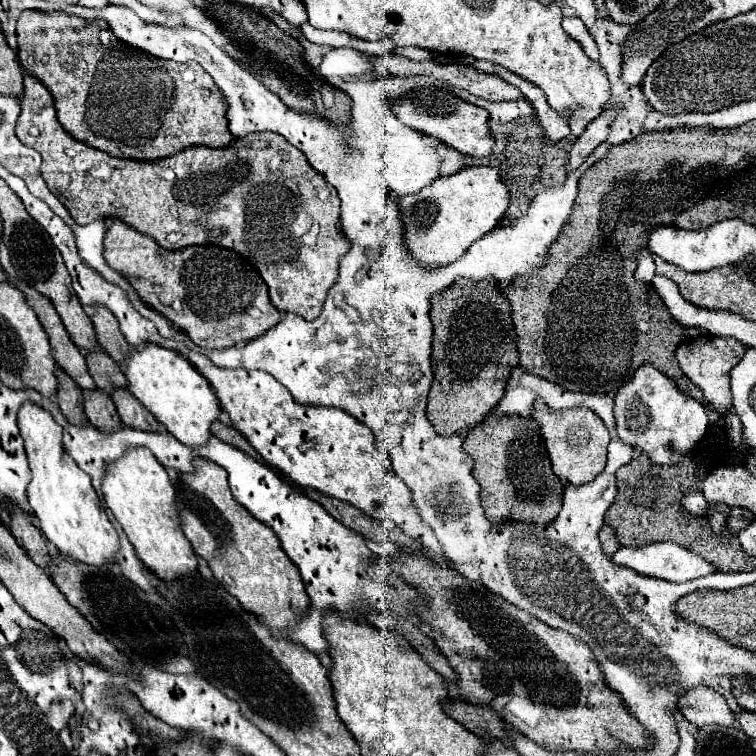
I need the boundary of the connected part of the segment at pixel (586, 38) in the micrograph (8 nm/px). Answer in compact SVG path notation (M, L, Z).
M564 17L562 27L564 27L564 31L566 31L574 41L578 41L578 43L582 45L584 53L586 53L592 61L598 61L598 47L596 47L596 43L594 43L592 35L588 33L586 25L584 25L578 17Z

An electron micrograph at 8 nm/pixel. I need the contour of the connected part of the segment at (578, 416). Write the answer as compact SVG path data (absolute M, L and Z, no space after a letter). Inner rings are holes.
M540 399L534 401L532 419L540 425L540 433L544 437L544 445L552 463L552 471L558 479L568 481L574 487L590 483L602 469L606 467L606 447L610 443L608 429L602 425L590 409L564 409L564 411L552 411L548 409Z

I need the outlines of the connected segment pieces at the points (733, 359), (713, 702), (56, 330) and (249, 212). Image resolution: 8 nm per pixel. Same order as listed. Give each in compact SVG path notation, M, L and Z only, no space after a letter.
M714 335L688 339L676 351L676 359L684 375L704 391L704 397L710 401L708 411L716 411L720 417L726 417L726 413L730 411L730 369L738 363L738 357L742 357L742 353L744 345L738 339Z
M690 689L690 693L686 693L686 697L682 697L680 701L680 713L696 727L736 725L736 717L728 707L726 699L720 693L714 693L712 689Z
M52 323L52 335L54 335L54 339L50 339L50 337L48 339L50 347L52 347L52 355L58 363L58 367L62 371L66 371L78 383L80 389L84 389L84 391L96 389L94 379L88 373L86 359L78 351L78 347L72 345L63 323Z
M24 73L24 97L22 97L22 111L16 123L16 135L18 139L28 145L34 147L40 155L42 155L42 167L40 167L40 175L46 181L48 189L66 205L70 217L78 223L78 225L86 225L106 217L114 217L120 219L122 223L130 225L132 229L136 229L142 235L152 237L154 241L158 241L158 245L162 245L164 249L176 251L176 249L184 249L190 245L218 245L218 247L226 247L242 257L246 257L256 271L260 273L260 277L264 279L264 283L268 285L268 295L270 295L270 303L278 309L278 311L286 311L286 313L296 313L300 317L318 317L320 309L324 305L326 293L330 289L330 285L334 285L336 281L336 273L338 273L338 257L342 257L342 253L346 253L348 245L346 245L346 237L342 237L342 233L338 233L338 213L340 213L340 201L338 195L334 193L332 185L326 185L326 179L316 173L314 169L310 169L306 165L306 159L302 157L302 153L298 153L298 149L294 149L288 141L282 141L282 137L272 135L272 133L252 133L250 137L244 139L236 139L232 141L228 147L224 149L210 149L210 147L190 147L184 149L178 155L166 157L166 159L158 159L158 161L132 161L132 159L116 159L110 157L108 153L102 153L98 149L92 149L80 141L74 141L58 123L56 119L56 109L54 109L54 101L48 93L48 89L44 85L38 83L38 79L30 77L28 73Z

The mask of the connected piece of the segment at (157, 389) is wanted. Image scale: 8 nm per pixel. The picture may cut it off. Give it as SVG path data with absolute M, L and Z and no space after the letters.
M144 345L142 351L130 351L126 367L128 391L186 447L202 447L210 437L210 425L218 421L220 403L210 383L178 353L158 345Z

